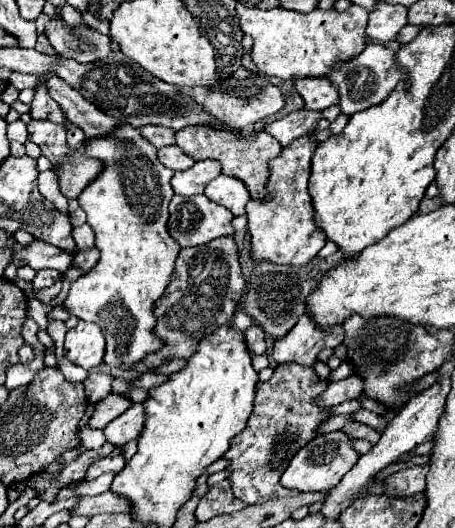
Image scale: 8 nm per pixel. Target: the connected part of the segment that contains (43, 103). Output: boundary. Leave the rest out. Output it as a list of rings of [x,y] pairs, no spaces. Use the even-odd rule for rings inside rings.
[[[45,85],[37,87],[37,95],[31,103],[31,117],[33,119],[45,119],[45,121],[53,121],[53,123],[65,123],[65,113],[61,111],[61,107],[49,97],[49,93],[45,91]]]

